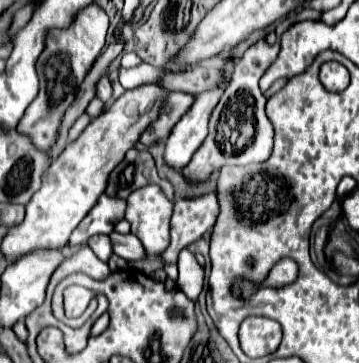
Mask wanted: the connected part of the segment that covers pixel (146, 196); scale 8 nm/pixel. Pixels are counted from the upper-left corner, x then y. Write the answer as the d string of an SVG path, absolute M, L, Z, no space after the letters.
M146 185L144 189L136 189L136 193L128 195L126 199L126 215L124 219L130 223L130 233L134 233L144 249L146 249L146 257L139 261L129 261L130 268L135 268L145 275L150 275L158 269L164 268L161 259L162 251L168 247L170 243L170 215L172 215L172 201L166 199L166 195L162 193L162 189L158 185Z

